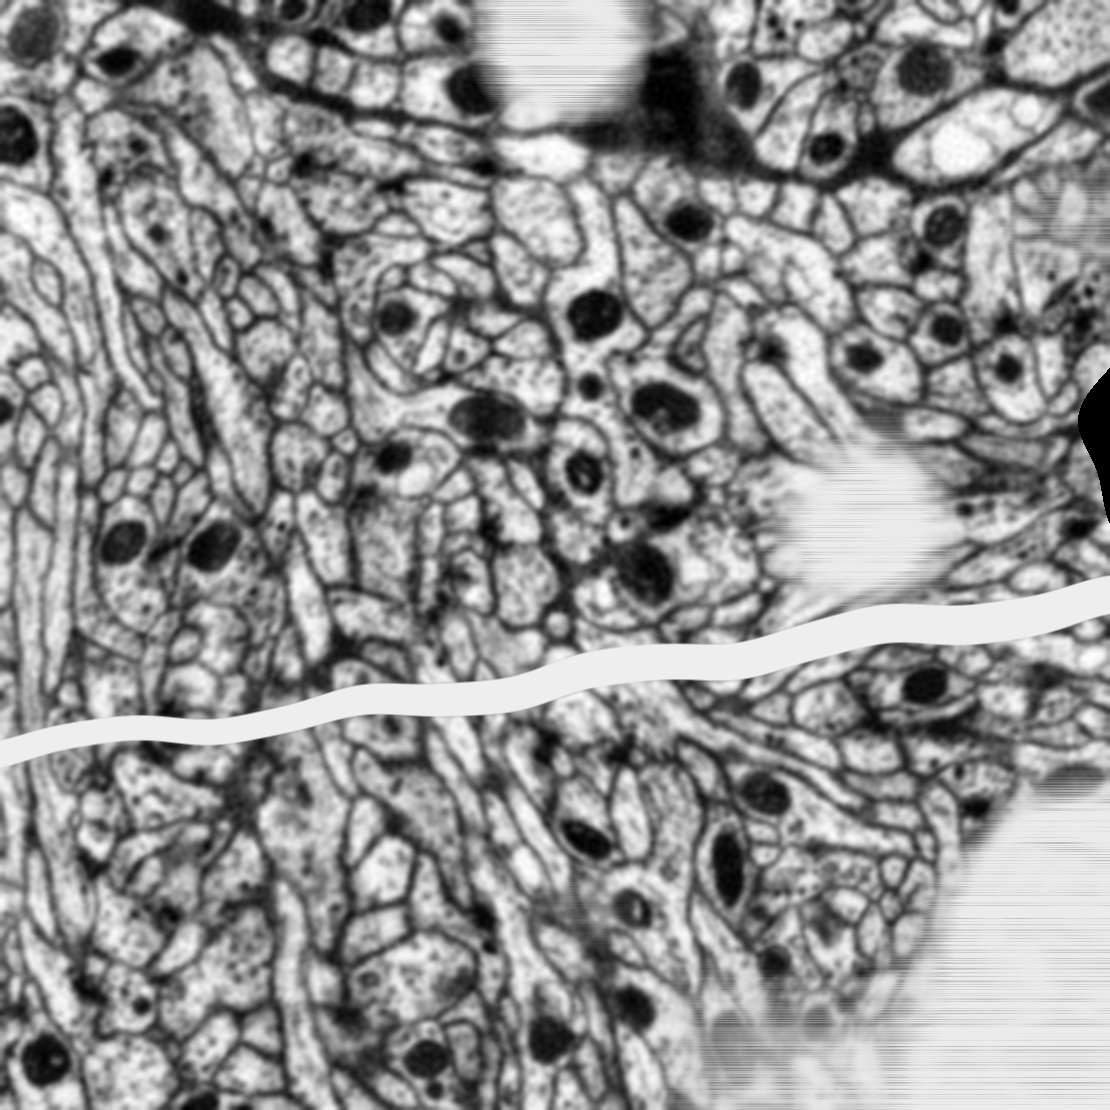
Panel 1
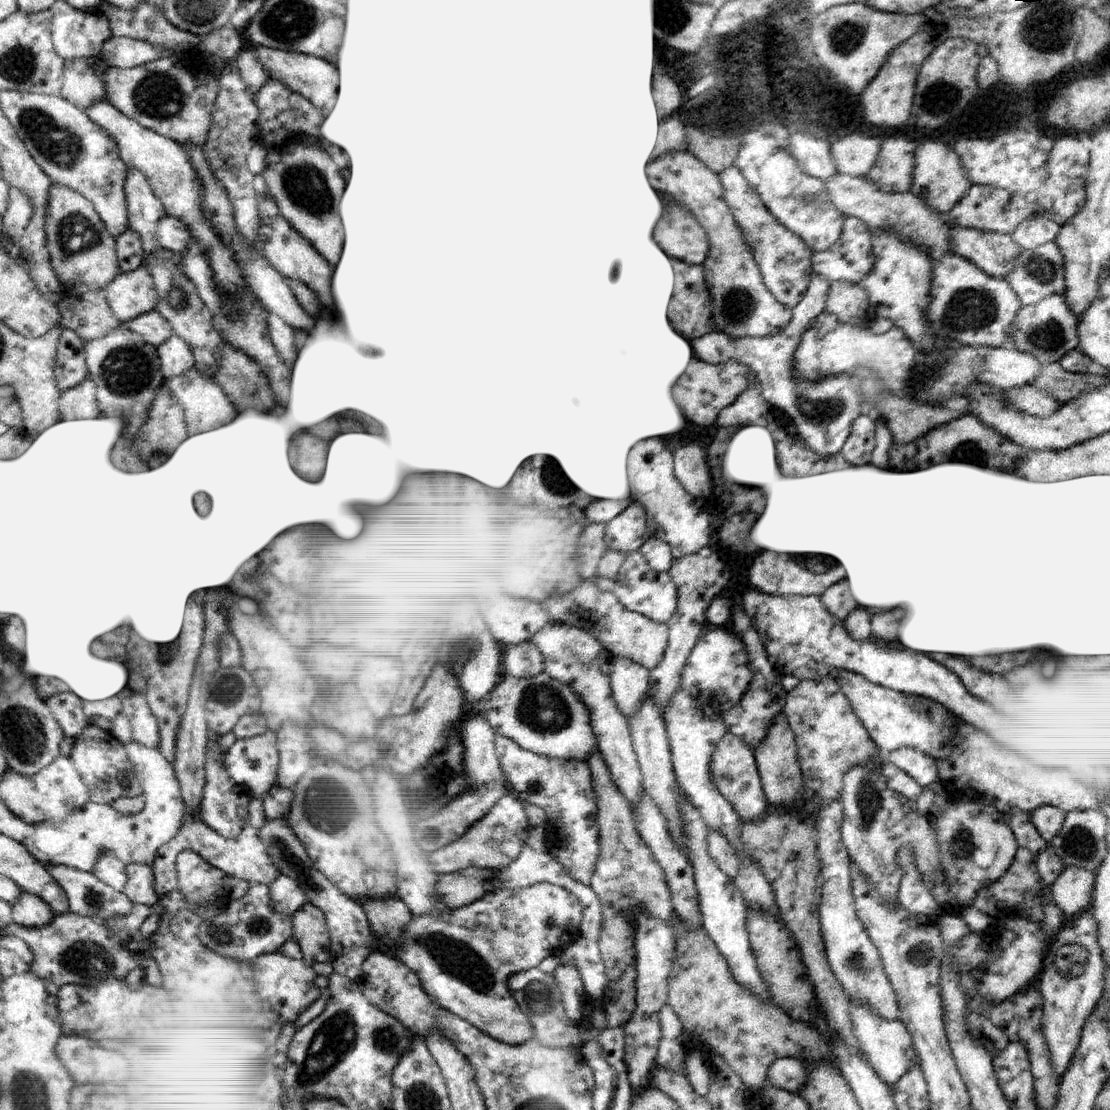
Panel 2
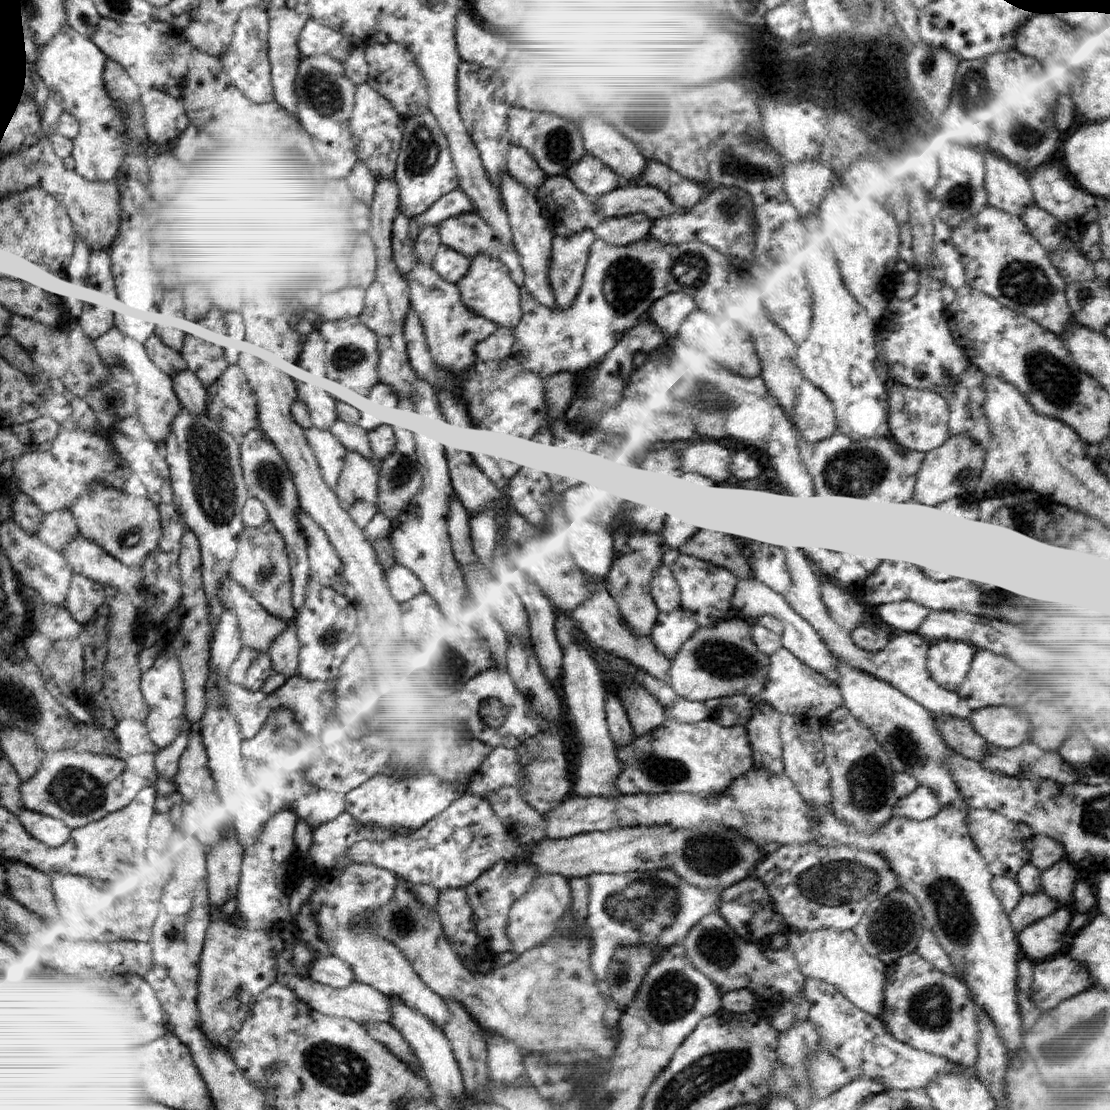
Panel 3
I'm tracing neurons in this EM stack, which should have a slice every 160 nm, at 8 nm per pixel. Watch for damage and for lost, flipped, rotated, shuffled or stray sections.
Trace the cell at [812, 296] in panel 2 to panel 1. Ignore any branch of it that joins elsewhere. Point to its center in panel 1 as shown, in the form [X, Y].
[675, 408]

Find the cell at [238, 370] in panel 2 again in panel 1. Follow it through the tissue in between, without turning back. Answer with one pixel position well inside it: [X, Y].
[124, 420]

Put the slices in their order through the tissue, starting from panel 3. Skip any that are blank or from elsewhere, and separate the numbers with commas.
3, 1, 2

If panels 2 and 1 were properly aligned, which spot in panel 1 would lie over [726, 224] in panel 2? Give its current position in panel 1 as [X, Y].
[595, 232]

